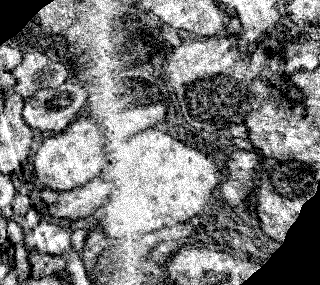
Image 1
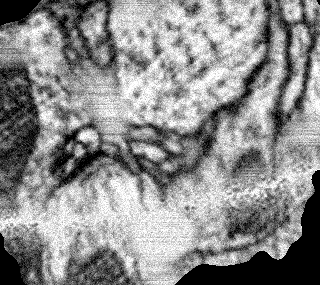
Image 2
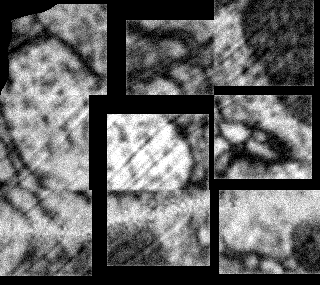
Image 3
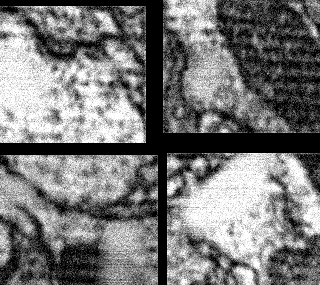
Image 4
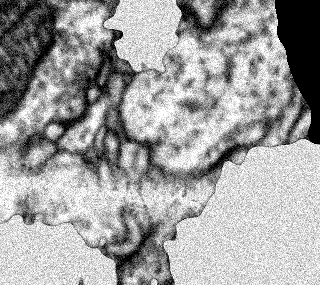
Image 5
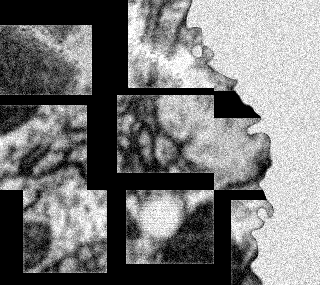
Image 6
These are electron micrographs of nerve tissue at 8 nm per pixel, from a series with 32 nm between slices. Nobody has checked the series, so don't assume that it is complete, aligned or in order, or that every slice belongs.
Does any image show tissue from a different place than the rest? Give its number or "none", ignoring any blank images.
1

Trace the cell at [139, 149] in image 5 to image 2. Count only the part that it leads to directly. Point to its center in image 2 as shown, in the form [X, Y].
[147, 134]

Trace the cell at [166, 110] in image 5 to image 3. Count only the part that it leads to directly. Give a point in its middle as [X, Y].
[117, 156]

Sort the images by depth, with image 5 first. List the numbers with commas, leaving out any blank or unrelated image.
5, 6, 3, 2, 4

